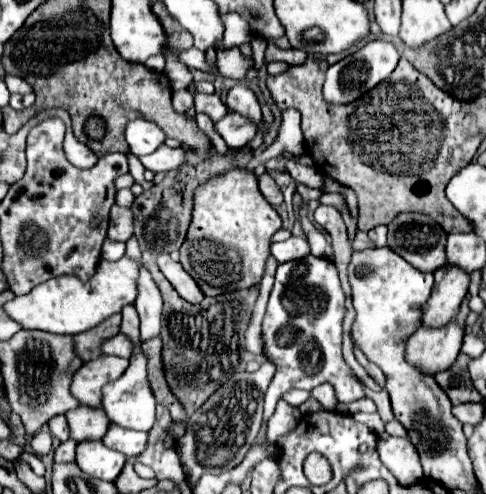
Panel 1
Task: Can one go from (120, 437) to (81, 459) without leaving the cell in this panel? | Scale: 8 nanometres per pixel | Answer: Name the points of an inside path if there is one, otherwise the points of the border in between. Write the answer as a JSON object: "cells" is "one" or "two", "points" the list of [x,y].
{"cells":"two","points":[[102,439],[102,442],[104,442],[104,444],[108,446],[108,448],[116,449],[118,452],[123,452],[127,457]]}

